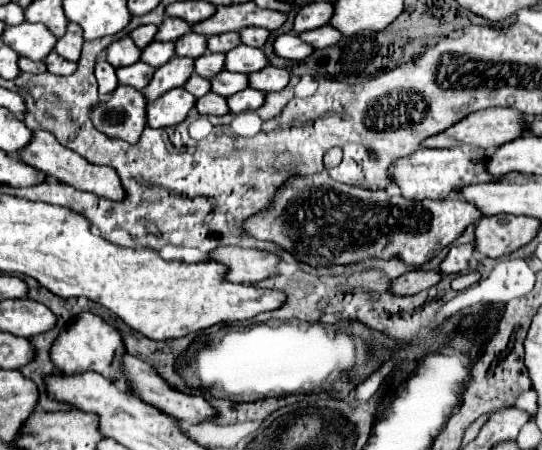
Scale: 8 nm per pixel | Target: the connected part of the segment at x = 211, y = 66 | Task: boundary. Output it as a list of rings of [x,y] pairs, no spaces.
[[[205,52],[201,58],[195,60],[195,74],[203,76],[203,78],[213,78],[215,72],[223,70],[223,60],[225,60],[223,54]]]

